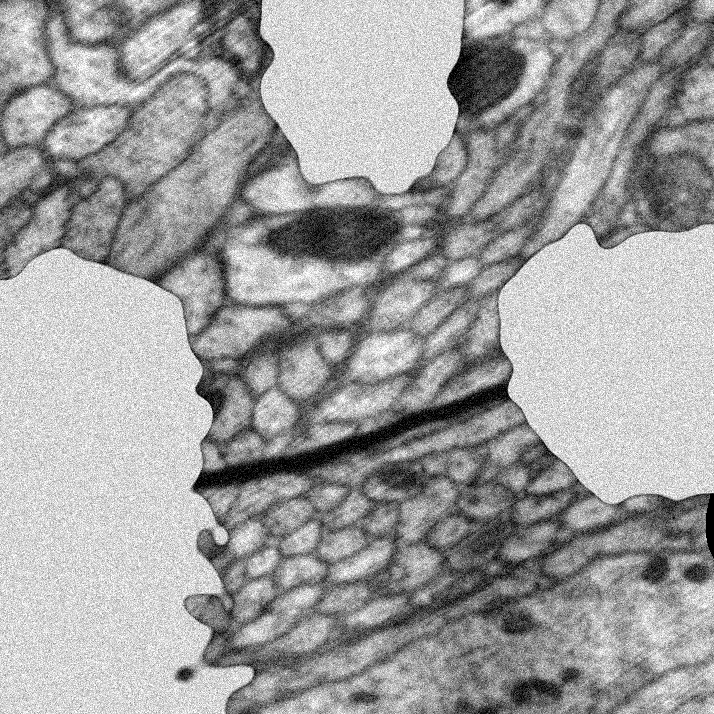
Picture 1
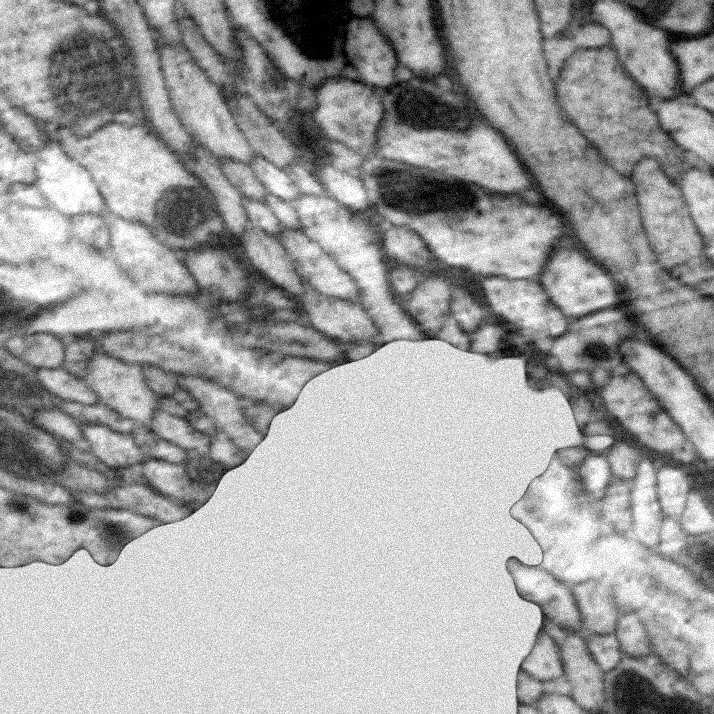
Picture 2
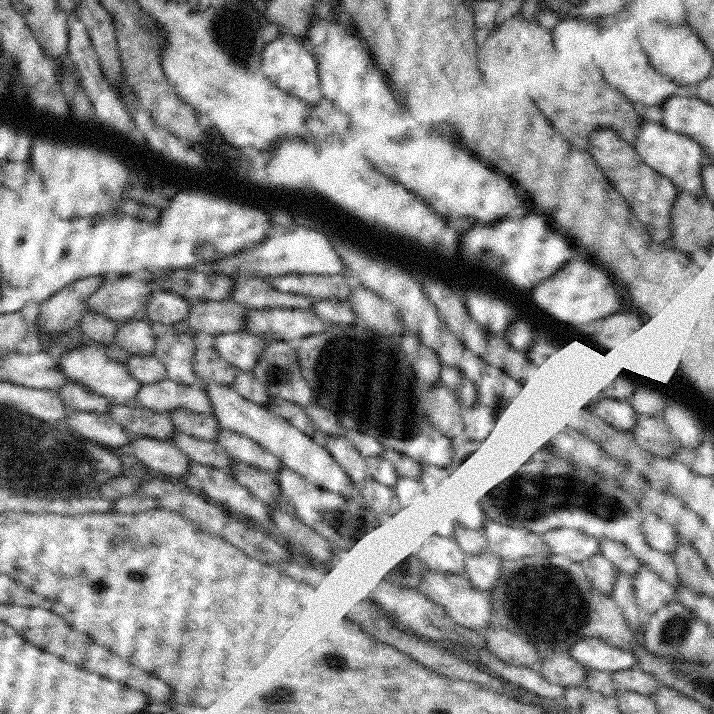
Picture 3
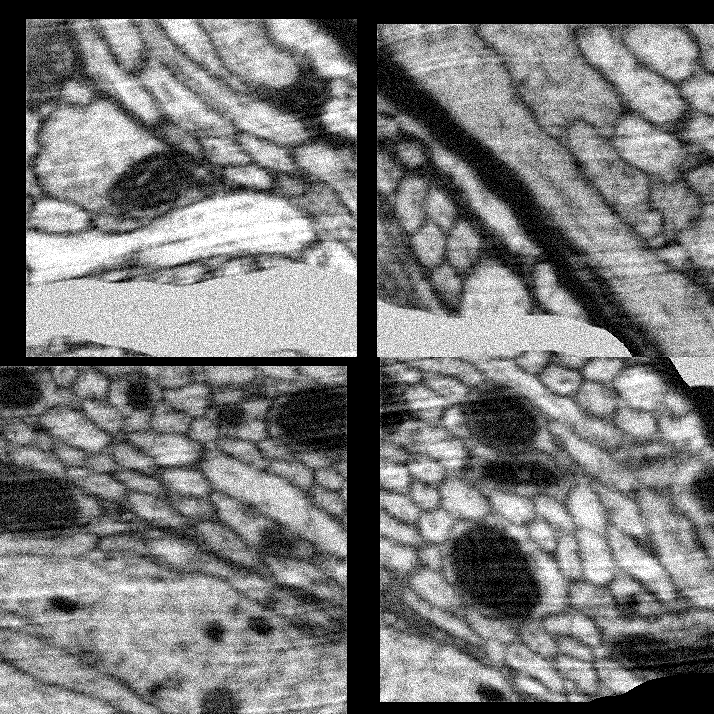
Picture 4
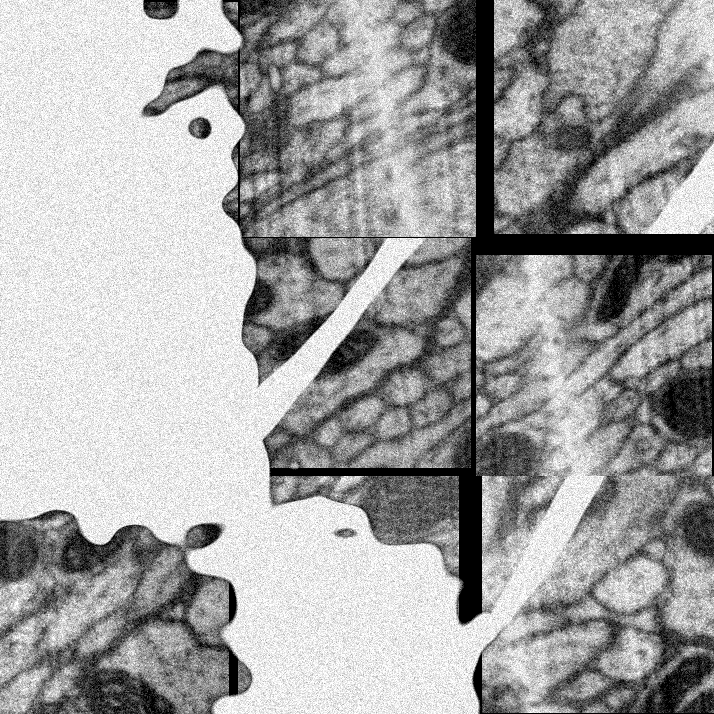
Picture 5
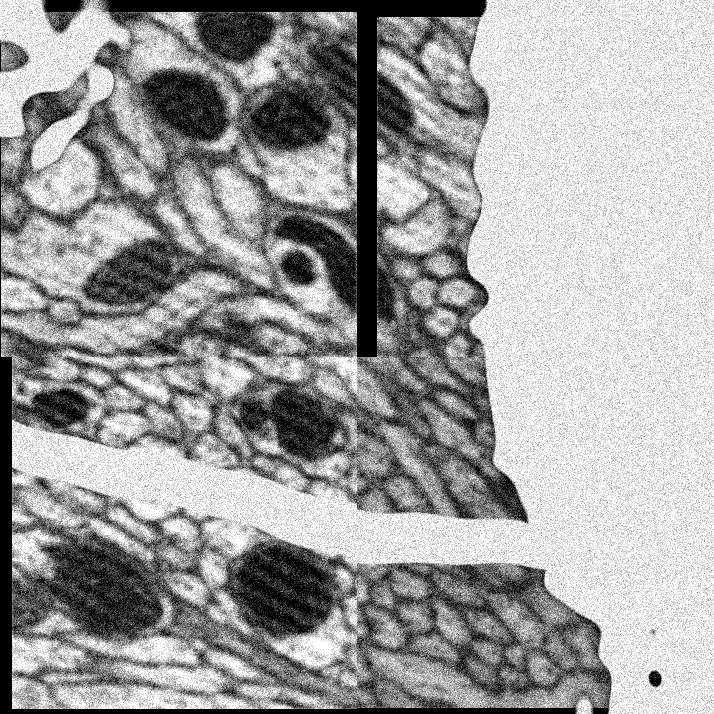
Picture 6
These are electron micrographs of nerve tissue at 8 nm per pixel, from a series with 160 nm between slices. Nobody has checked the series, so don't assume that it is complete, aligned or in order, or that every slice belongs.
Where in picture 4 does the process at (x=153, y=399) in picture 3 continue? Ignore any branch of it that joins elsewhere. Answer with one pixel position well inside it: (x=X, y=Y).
(x=174, y=450)

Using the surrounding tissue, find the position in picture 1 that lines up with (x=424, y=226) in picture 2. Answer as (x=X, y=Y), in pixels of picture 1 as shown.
(x=322, y=268)

